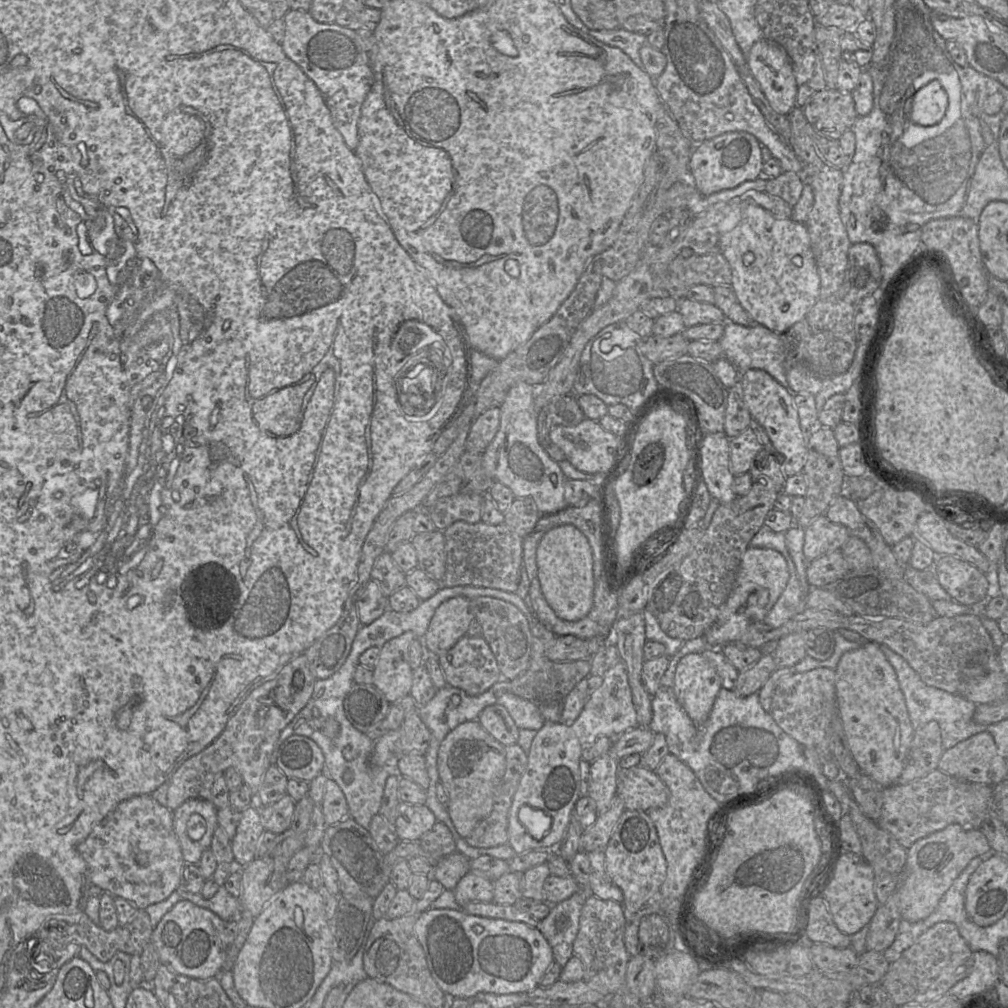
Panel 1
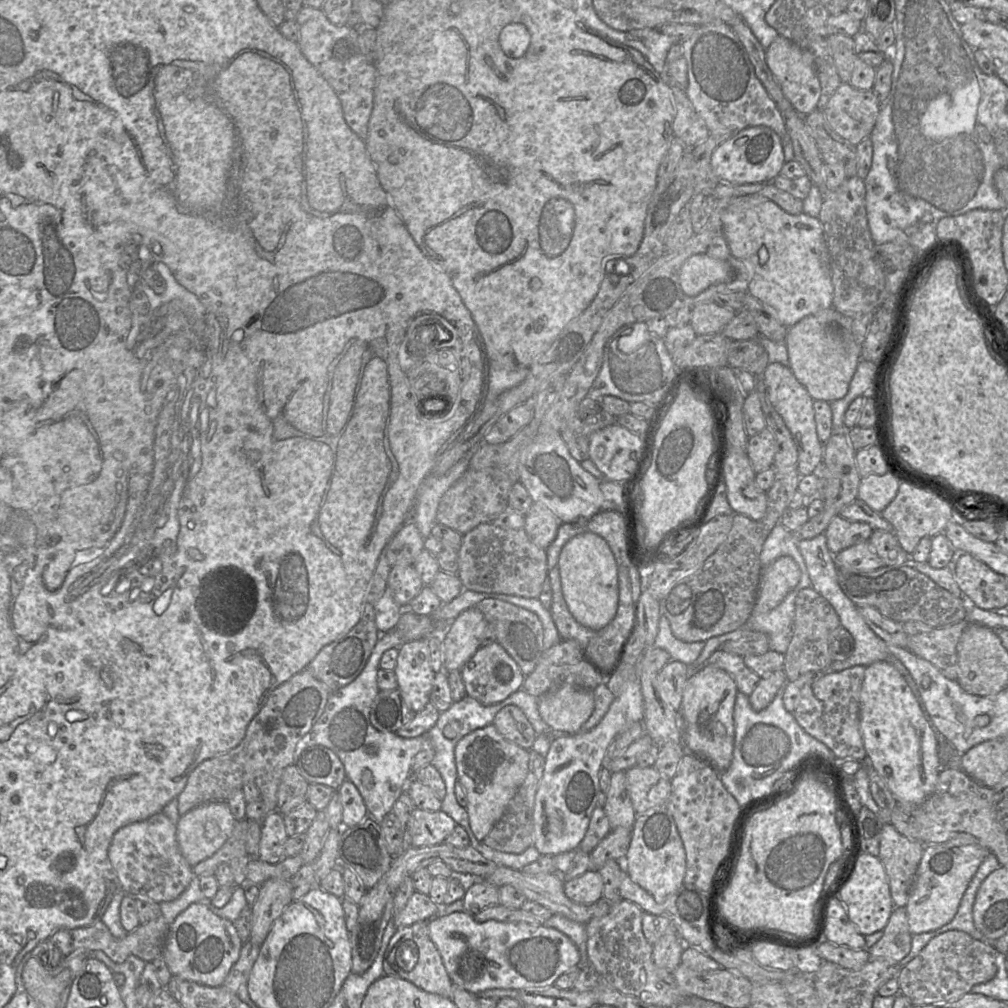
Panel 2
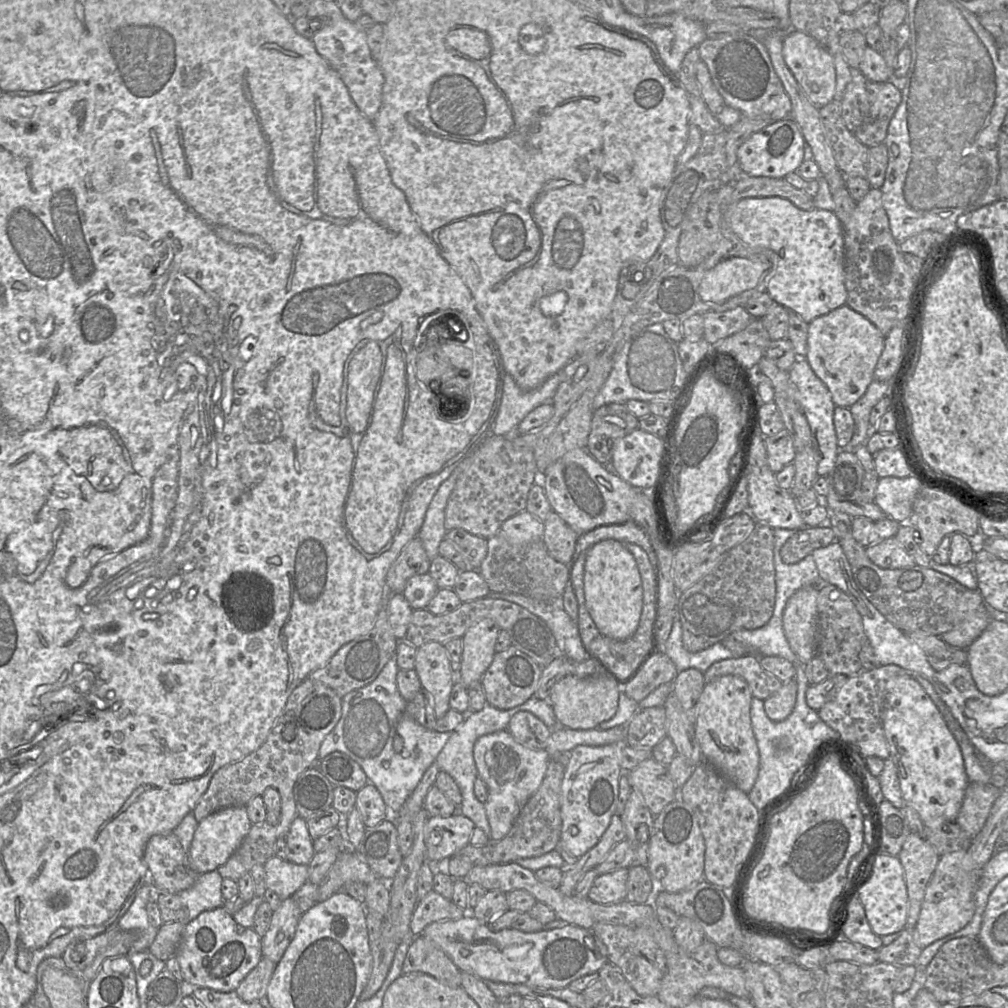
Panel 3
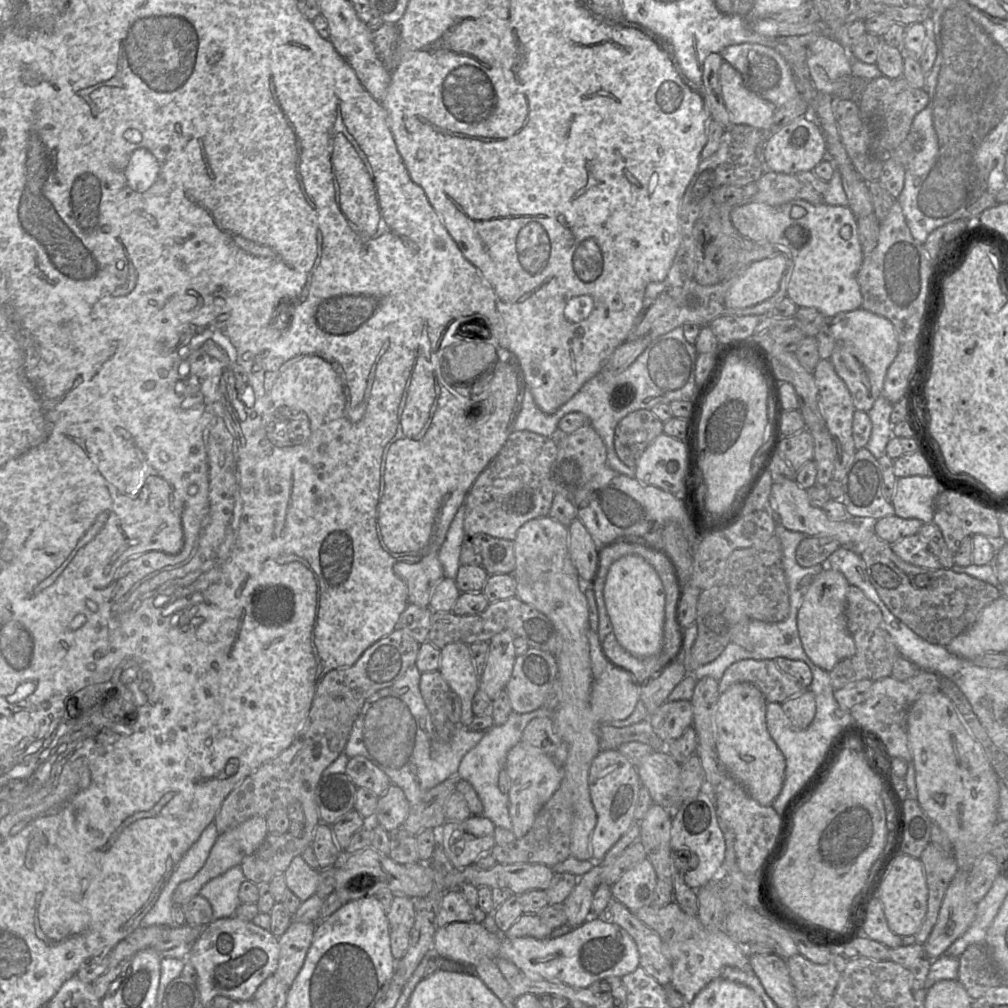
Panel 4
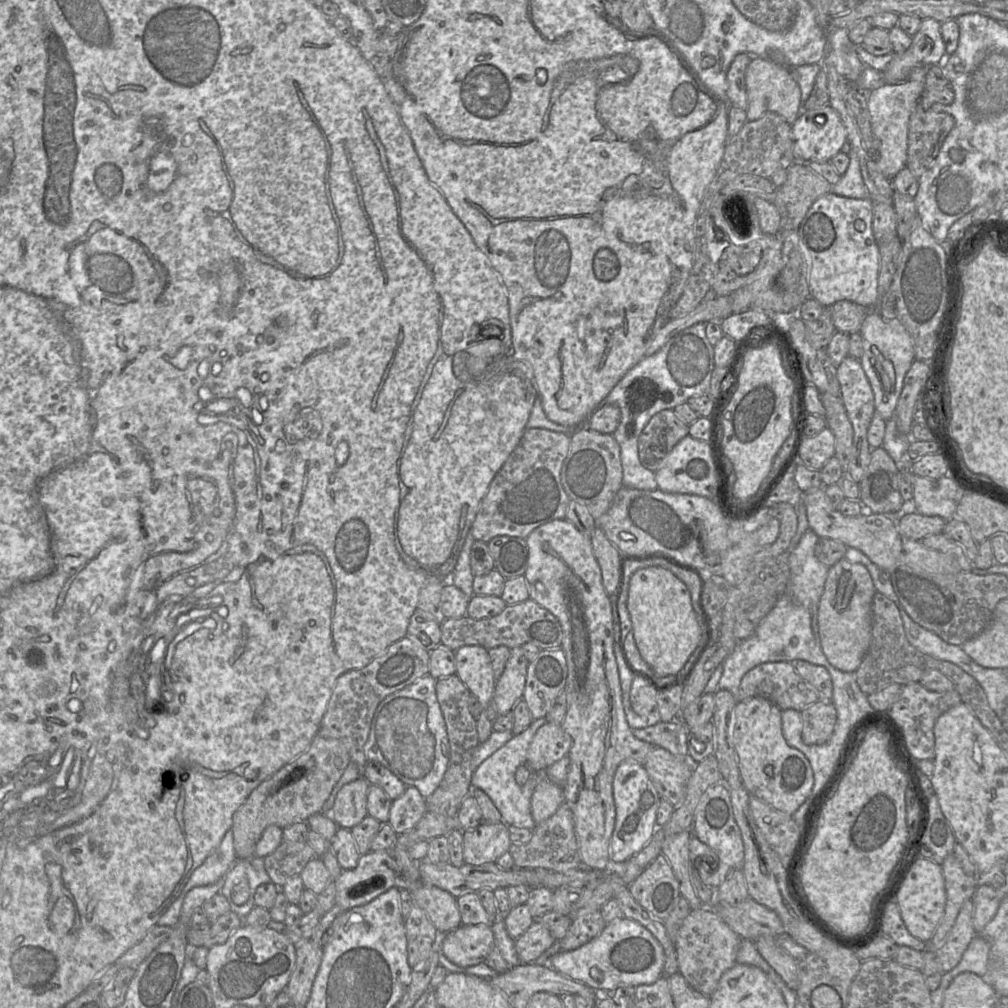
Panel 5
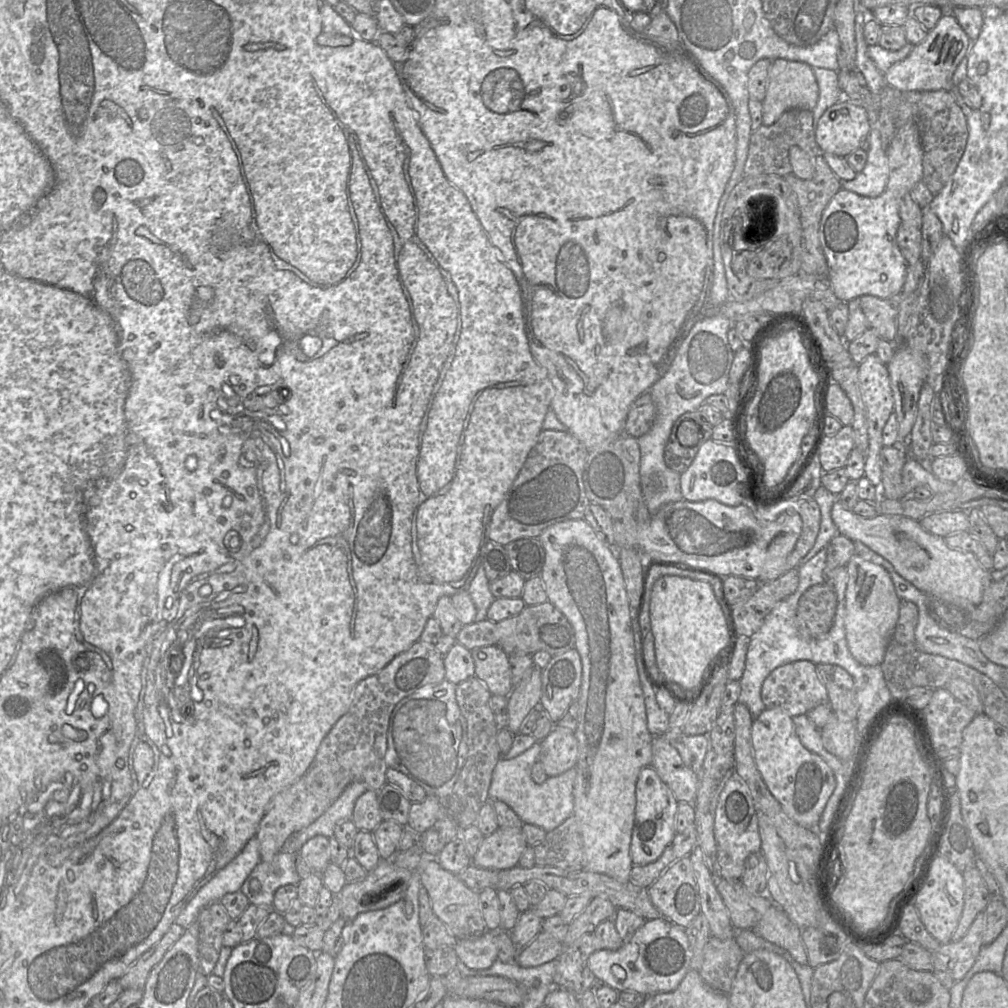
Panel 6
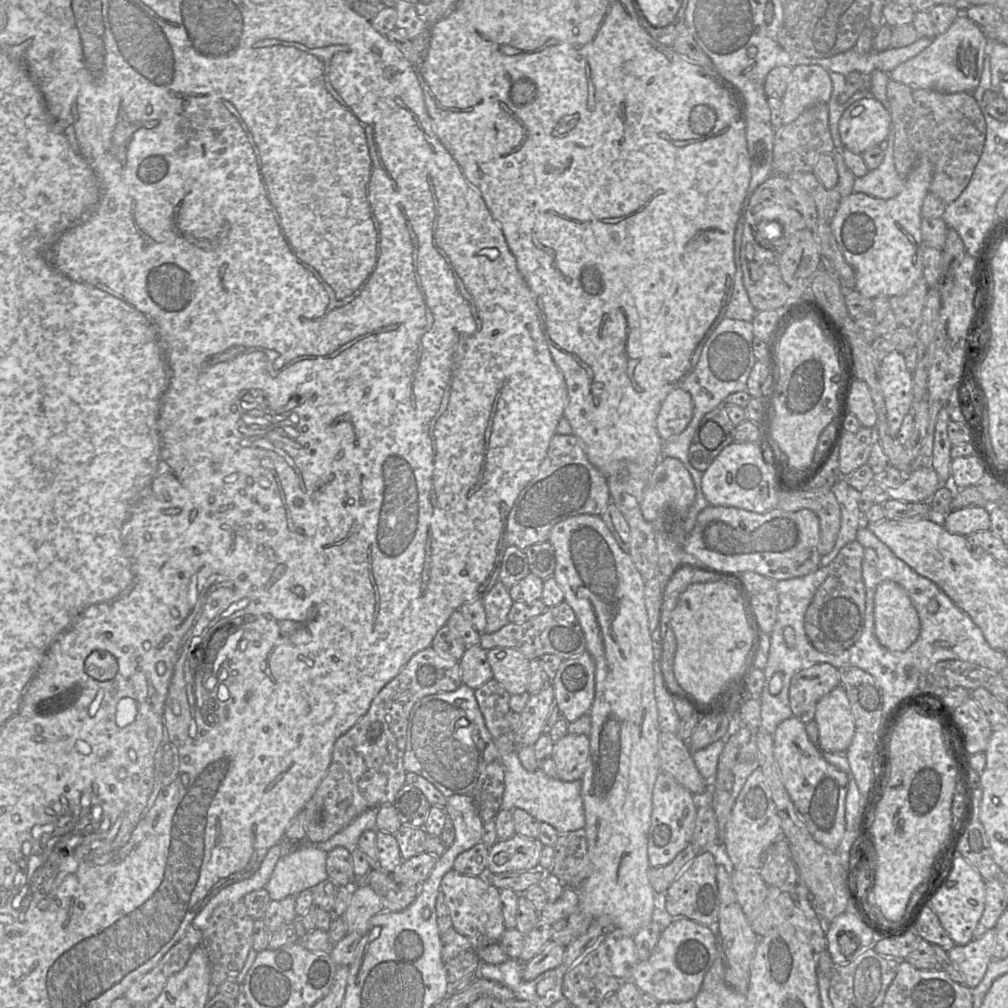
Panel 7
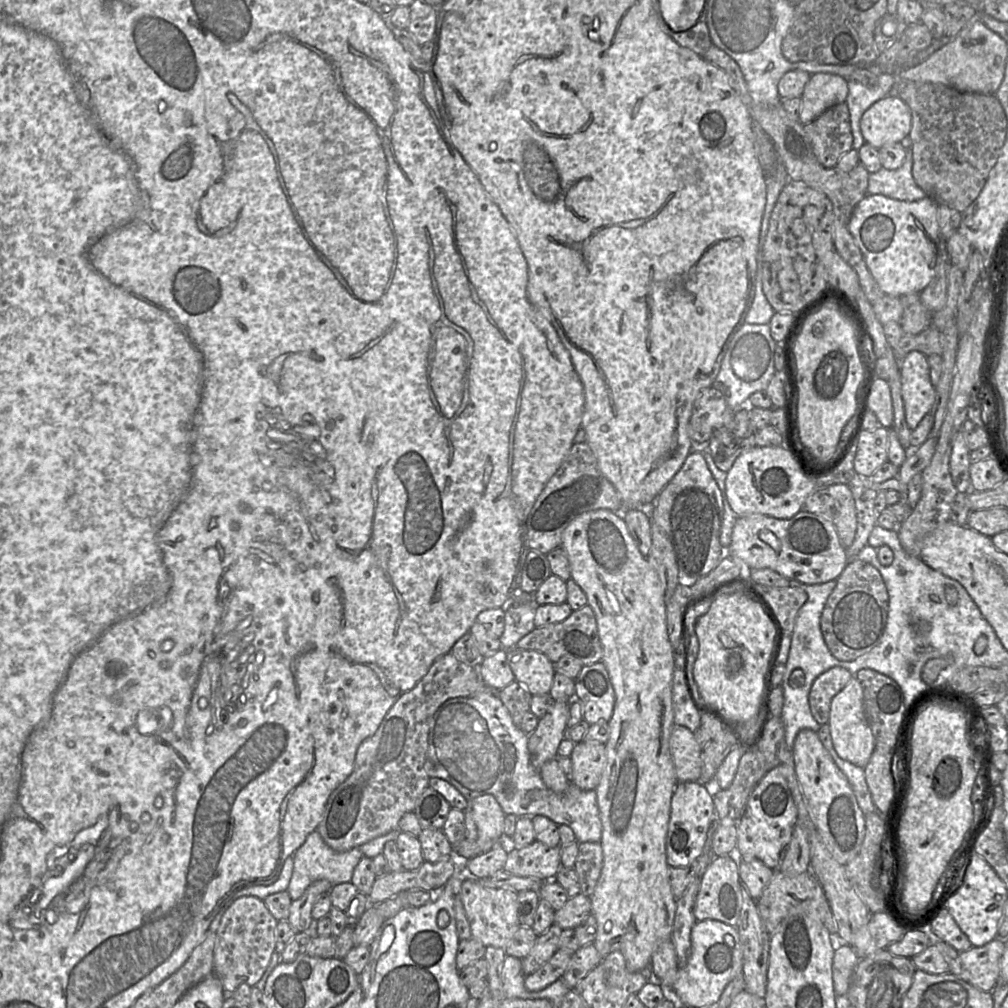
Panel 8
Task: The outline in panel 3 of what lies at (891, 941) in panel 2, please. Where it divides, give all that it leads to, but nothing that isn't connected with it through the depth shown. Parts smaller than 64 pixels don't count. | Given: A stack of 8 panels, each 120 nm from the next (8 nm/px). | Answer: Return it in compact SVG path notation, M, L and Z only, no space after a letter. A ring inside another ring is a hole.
M904 928L898 937L877 950L878 960L896 966L914 965L922 949L916 944L913 929Z

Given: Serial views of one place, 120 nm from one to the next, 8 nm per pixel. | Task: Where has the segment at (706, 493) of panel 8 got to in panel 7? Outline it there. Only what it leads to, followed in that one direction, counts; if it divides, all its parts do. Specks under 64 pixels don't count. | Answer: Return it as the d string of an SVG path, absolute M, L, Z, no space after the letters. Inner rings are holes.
M663 457L649 475L645 485L642 513L654 530L659 554L659 574L663 576L664 586L667 578L670 582L677 579L690 566L712 568L697 561L685 549L698 514L708 504L700 489L702 473L678 459Z

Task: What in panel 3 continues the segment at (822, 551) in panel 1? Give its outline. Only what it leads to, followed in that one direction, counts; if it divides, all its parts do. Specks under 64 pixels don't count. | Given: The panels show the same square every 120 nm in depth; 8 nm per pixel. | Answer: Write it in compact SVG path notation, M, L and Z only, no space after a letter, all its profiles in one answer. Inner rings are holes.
M887 516L881 520L859 517L852 519L850 528L855 540L868 547L894 537L900 526L900 522Z

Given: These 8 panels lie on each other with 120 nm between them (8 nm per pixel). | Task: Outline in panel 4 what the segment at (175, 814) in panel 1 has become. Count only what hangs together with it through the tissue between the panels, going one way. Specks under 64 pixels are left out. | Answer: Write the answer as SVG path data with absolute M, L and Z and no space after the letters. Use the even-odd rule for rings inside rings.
M252 817L227 831L219 834L202 869L191 879L181 882L174 891L173 903L187 902L199 895L201 888L210 880L219 876L226 870L240 865L248 855L254 853L268 835L268 827L265 817Z

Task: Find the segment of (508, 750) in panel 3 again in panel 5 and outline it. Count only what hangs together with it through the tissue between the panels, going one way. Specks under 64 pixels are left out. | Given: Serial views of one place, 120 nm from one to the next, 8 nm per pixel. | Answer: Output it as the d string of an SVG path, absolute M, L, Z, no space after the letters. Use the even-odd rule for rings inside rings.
M533 771L531 777L536 780L531 797L531 814L538 826L550 818L566 799L563 787L552 782L545 771Z

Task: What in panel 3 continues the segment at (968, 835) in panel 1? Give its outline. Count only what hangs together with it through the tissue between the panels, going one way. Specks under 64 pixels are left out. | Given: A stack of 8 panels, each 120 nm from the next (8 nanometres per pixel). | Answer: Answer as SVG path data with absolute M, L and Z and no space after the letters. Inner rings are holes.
M967 850L956 851L941 855L933 875L927 885L921 904L919 918L913 929L914 941L924 949L931 943L953 934L965 927L974 914L974 892L980 878L979 867L972 863L972 858Z

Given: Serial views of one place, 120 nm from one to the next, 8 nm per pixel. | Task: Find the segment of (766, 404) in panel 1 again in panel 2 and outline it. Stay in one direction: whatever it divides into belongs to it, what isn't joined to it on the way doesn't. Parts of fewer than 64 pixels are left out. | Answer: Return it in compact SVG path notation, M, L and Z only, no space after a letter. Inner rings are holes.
M770 363L758 378L763 385L770 404L783 418L798 447L798 472L802 476L812 474L823 456L823 442L819 439L816 430L814 399L806 387L798 381L789 366Z

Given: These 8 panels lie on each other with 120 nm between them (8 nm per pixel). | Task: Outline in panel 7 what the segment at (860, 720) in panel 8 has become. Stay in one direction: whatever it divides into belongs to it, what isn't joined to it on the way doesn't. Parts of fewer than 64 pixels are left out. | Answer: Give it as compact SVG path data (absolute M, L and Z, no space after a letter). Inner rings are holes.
M838 685L817 703L814 720L823 750L845 753L856 732L845 690Z

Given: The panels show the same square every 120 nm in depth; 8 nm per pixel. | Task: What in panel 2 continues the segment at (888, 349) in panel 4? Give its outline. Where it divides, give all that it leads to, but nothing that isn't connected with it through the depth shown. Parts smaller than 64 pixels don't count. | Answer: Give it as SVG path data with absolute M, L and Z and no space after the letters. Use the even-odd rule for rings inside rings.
M831 307L809 315L791 326L785 340L788 366L814 400L832 402L843 398L862 359L862 345L851 334L852 320Z

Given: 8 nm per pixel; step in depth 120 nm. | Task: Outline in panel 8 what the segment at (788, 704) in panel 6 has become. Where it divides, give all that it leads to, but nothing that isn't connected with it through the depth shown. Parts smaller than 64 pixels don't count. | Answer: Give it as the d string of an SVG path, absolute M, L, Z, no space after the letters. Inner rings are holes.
M833 667L814 680L809 692L809 706L820 725L828 723L832 699L853 677L845 668Z

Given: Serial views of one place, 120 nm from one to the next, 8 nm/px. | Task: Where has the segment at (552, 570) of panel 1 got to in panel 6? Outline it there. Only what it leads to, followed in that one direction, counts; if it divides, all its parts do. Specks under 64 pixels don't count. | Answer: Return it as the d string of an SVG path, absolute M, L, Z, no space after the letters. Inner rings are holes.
M665 574L658 578L648 595L644 590L640 605L640 622L646 636L646 655L651 671L658 671L694 692L704 688L720 661L735 647L738 639L732 608L724 594L720 602L709 583L675 574Z

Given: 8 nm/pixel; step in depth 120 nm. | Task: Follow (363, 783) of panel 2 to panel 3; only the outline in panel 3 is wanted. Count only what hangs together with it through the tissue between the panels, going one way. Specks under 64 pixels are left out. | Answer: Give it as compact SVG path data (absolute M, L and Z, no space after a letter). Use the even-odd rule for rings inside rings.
M393 657L373 682L341 698L341 718L321 743L318 755L318 759L321 759L332 752L341 752L352 758L361 766L369 783L378 789L391 813L397 813L401 809L450 737L448 732L428 729L406 716L406 700L400 694L396 683L399 670Z

